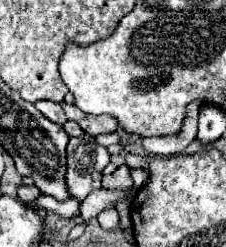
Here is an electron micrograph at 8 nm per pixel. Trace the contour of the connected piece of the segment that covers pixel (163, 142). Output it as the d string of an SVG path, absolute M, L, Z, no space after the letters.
M198 100L186 106L186 118L182 122L180 132L170 134L170 136L160 136L160 138L156 136L144 138L142 146L148 154L158 154L158 156L182 154L186 146L196 138L196 126L198 126Z

